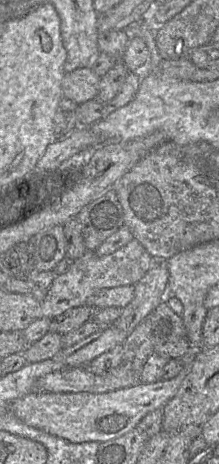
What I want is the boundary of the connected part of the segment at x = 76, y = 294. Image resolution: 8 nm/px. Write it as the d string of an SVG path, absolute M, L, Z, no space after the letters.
M136 239L107 256L87 252L74 261L69 270L56 276L41 304L41 316L54 319L66 311L86 305L88 298L101 289L135 286L153 265L153 257Z

